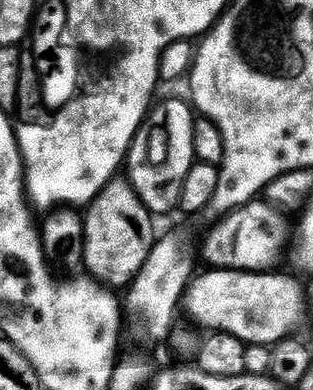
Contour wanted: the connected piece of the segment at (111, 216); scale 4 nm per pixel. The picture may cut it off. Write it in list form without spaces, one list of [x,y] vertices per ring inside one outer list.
[[[115,178],[100,194],[87,205],[85,222],[84,271],[98,284],[110,289],[128,289],[143,270],[143,262],[151,254],[159,239],[159,232],[153,229],[154,213],[141,201],[128,179]]]

